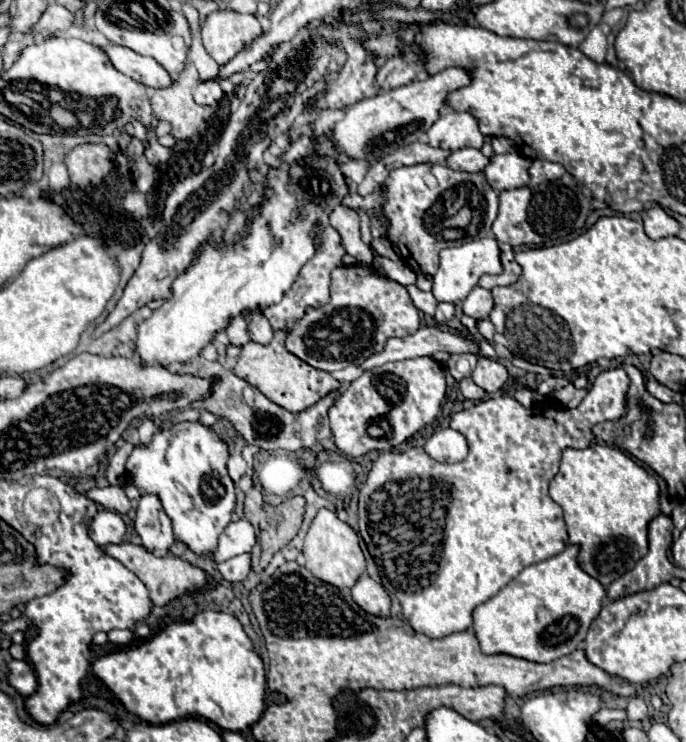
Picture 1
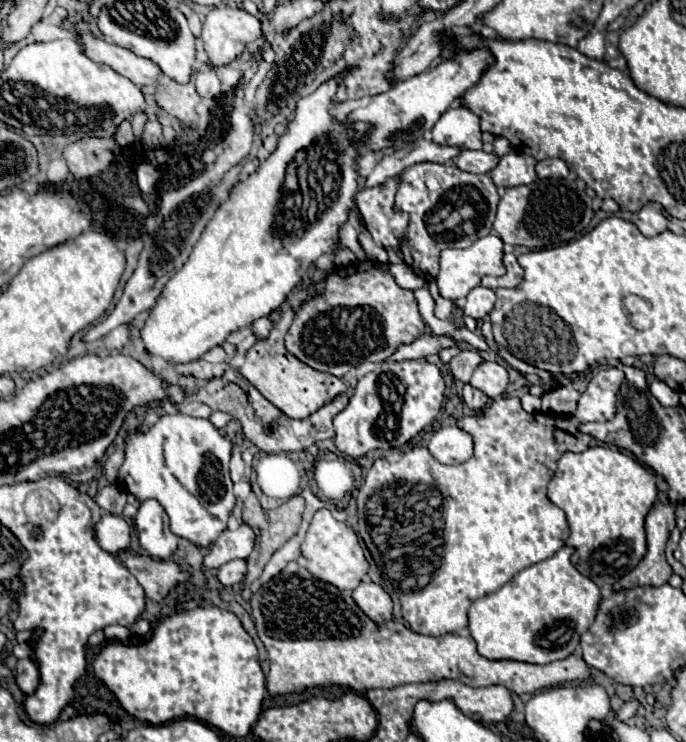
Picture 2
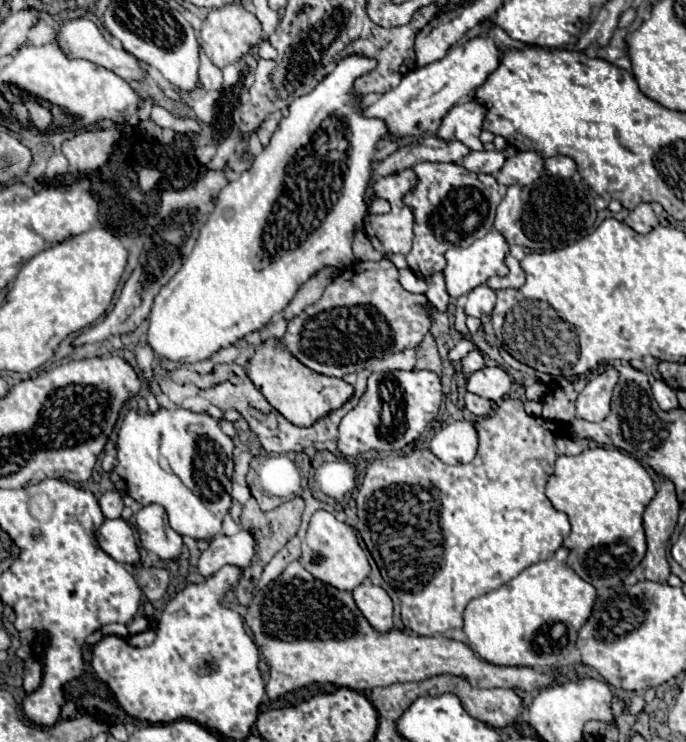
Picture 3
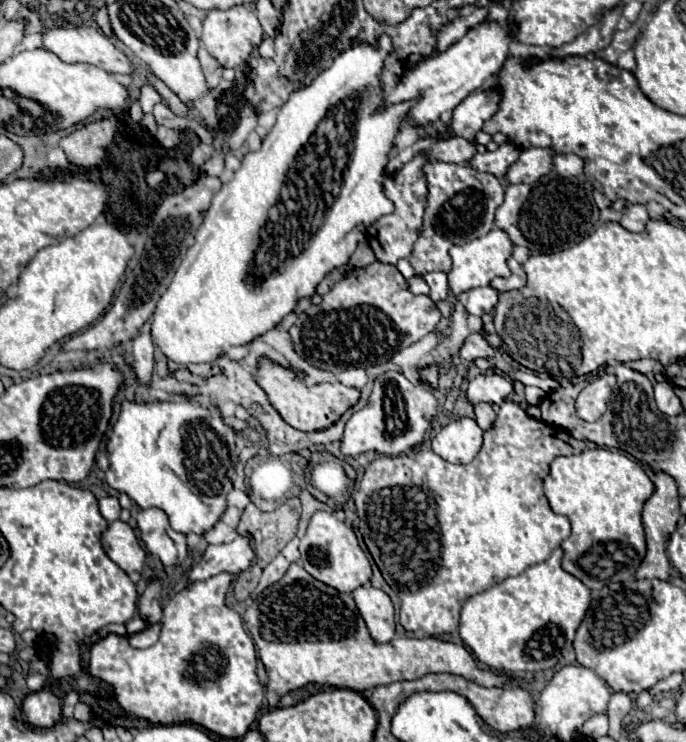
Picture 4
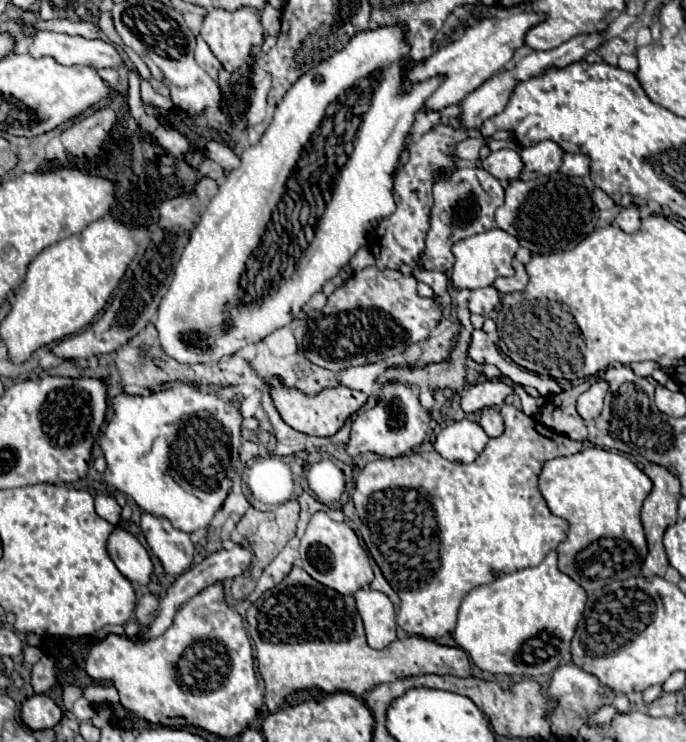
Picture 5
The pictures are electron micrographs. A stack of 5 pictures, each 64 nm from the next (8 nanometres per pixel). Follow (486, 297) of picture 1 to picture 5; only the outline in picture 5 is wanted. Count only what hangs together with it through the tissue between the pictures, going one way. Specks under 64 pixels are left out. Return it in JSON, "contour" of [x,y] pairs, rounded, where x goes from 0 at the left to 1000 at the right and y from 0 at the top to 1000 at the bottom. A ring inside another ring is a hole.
{"contour":[[[720,385],[694,388],[685,399],[685,420],[691,423],[714,423],[729,412],[729,394]]]}

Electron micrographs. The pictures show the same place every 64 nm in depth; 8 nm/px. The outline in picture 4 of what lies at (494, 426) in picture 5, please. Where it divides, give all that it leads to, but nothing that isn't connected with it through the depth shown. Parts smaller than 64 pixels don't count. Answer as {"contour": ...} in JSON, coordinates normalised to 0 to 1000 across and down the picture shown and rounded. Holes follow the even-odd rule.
{"contour":[[[694,544],[691,547],[691,555],[694,555],[694,569],[703,580],[711,580],[717,577],[720,566],[723,566],[723,555],[717,553],[714,544]]]}

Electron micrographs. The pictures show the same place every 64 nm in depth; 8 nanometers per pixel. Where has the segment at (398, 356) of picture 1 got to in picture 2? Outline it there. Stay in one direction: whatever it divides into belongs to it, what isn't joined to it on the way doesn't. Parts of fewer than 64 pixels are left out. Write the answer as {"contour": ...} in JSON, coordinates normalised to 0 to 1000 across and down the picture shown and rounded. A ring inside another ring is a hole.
{"contour":[[[612,453],[606,461],[601,464],[592,464],[592,466],[583,466],[574,477],[571,477],[571,485],[609,485],[609,482],[618,482],[624,477],[633,477],[644,469],[653,469],[653,466],[662,466],[665,461],[650,456],[650,453]]]}

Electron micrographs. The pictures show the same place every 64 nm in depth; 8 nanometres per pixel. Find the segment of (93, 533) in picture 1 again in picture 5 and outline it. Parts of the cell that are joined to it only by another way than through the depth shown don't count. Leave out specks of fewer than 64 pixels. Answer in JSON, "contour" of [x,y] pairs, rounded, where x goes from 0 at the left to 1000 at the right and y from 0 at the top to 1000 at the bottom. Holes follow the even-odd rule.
{"contour":[[[169,709],[169,714],[157,725],[157,744],[169,765],[190,784],[198,784],[204,790],[213,790],[219,784],[219,776],[224,774],[222,755],[213,739],[190,717]]]}

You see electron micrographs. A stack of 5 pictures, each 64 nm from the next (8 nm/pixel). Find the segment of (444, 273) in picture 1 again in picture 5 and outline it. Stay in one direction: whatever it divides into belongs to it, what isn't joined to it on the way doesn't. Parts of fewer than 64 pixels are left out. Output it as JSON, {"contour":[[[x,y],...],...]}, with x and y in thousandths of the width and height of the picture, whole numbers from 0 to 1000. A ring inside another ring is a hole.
{"contour":[[[717,307],[711,313],[685,318],[682,323],[671,323],[659,332],[662,340],[662,361],[659,361],[659,383],[665,388],[706,388],[714,385],[726,372],[746,372],[749,361],[746,361],[746,350],[755,340],[758,329],[752,329],[752,321],[743,318],[741,313],[729,310],[729,307]]]}

